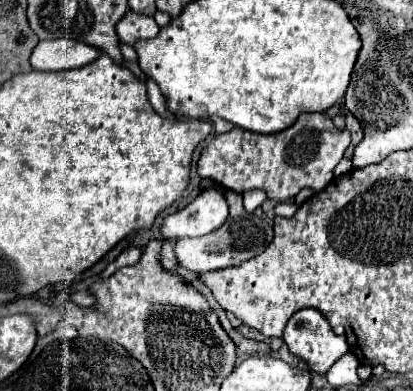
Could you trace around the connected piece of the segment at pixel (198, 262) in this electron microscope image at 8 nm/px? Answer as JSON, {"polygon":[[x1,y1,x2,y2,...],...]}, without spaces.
{"polygon":[[235,191,225,193,227,203,229,203,229,219,221,229,215,233,209,233,205,237,193,239,193,237,177,237,175,243,175,257,179,267,195,271,195,273,205,273,205,271,215,271,215,269,225,269,231,265,239,265,253,257,255,247,269,245,273,239,273,229,259,217,249,217,249,213,243,209,243,199]]}

